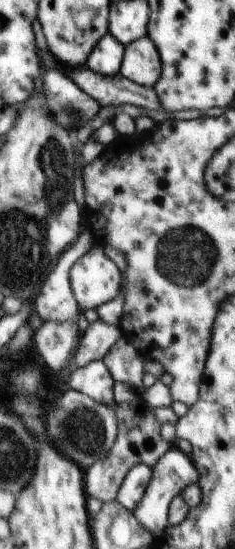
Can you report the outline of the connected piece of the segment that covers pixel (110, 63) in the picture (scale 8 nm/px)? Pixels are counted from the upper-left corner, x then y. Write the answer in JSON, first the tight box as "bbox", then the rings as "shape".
{"bbox":[87,33,125,76],"shape":[[[111,33],[105,34],[89,54],[87,68],[103,76],[115,76],[121,70],[125,48]]]}

